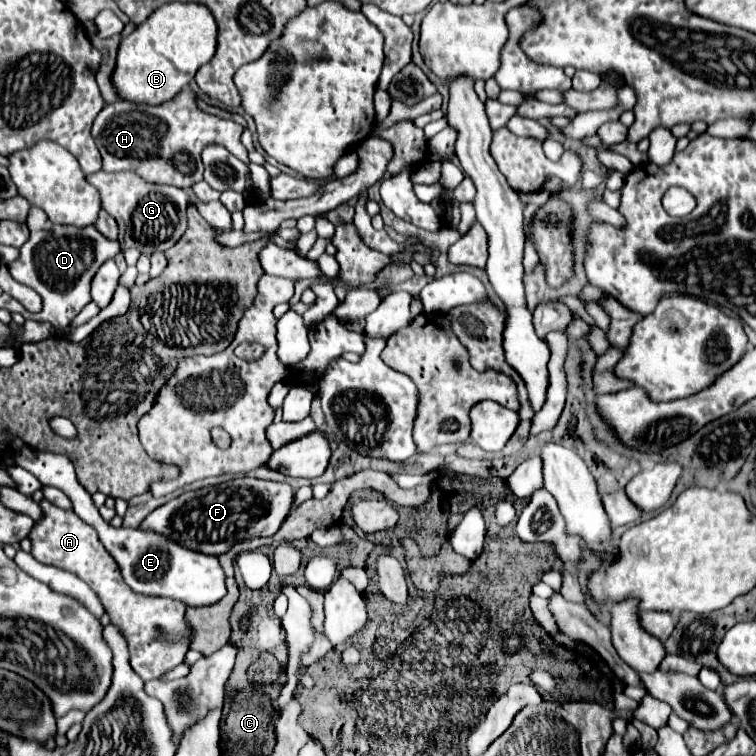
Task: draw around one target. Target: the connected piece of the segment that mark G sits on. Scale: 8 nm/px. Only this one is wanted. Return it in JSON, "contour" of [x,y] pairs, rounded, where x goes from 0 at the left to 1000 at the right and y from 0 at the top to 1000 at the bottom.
{"contour":[[[128,226],[115,231],[115,239],[128,247],[134,258],[136,276],[147,282],[157,298],[157,321],[163,329],[181,327],[189,337],[200,337],[205,332],[221,332],[229,327],[247,303],[247,253],[226,245],[205,245],[194,242],[176,226],[165,229],[139,229]]]}

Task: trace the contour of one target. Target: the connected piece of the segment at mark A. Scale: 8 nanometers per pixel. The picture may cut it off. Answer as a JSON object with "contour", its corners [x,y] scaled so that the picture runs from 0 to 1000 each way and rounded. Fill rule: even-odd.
{"contour":[[[60,660],[52,668],[57,673],[57,681],[38,705],[41,734],[60,747],[70,747],[91,758],[99,758],[128,784],[147,824],[168,845],[173,864],[171,877],[189,901],[208,898],[218,888],[234,882],[250,858],[250,840],[253,840],[242,819],[245,803],[239,798],[231,798],[229,792],[176,784],[163,771],[152,739],[147,739],[147,734],[131,718],[131,710],[126,708],[123,697],[115,697],[115,692],[110,692],[97,676],[78,673]]]}

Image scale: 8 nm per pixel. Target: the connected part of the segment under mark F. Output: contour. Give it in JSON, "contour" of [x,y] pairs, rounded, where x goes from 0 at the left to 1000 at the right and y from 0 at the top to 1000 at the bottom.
{"contour":[[[321,631],[284,644],[242,652],[208,671],[184,697],[189,702],[210,705],[247,726],[290,737],[311,721],[311,708],[313,718],[335,710],[358,710],[380,684],[385,665],[388,647],[382,642]]]}

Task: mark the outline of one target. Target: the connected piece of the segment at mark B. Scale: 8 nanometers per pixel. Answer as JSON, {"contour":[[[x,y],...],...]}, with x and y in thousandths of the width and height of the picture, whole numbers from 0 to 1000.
{"contour":[[[237,1],[210,9],[192,30],[181,33],[181,38],[173,46],[160,52],[155,67],[155,86],[147,99],[147,110],[157,131],[173,136],[194,136],[194,139],[213,139],[229,131],[258,102],[261,91],[279,78],[287,57],[284,49],[287,49],[287,33],[274,9],[263,4],[237,4]]]}

